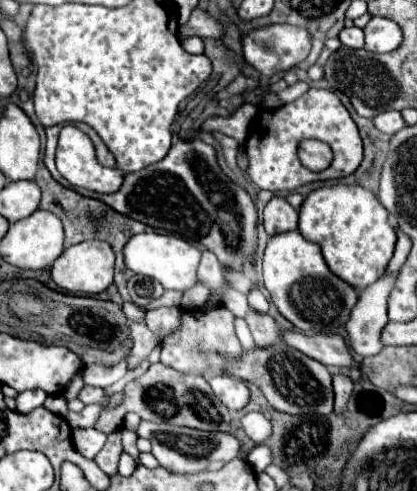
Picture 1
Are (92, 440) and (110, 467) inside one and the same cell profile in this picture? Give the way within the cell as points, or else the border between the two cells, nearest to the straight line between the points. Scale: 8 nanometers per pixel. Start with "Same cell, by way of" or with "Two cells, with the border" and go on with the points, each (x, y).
Two cells, with the border (93, 460), (97, 456), (97, 453), (105, 446), (108, 436)

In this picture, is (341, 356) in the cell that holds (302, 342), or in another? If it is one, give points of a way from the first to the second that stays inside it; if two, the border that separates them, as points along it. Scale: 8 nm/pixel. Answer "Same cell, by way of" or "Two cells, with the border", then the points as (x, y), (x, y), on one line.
Same cell, by way of (321, 355)

